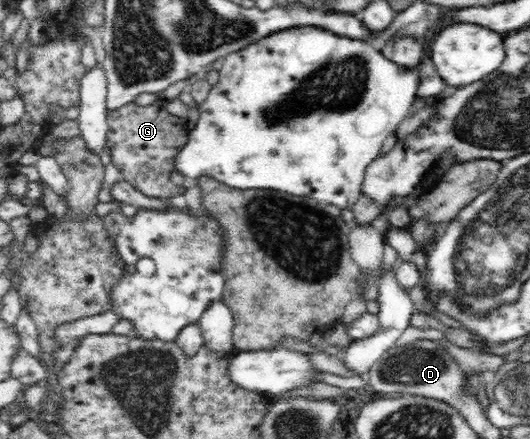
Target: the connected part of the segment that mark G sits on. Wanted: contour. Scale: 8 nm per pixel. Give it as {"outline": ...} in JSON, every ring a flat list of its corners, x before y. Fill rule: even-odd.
{"outline":[[158,98,148,106,140,106,131,101,120,108,109,110,107,122,107,147,112,163,126,182,150,198,170,199,185,193,185,176,173,167,173,158,184,145,186,122,182,117,176,118,166,110,163,98]]}

